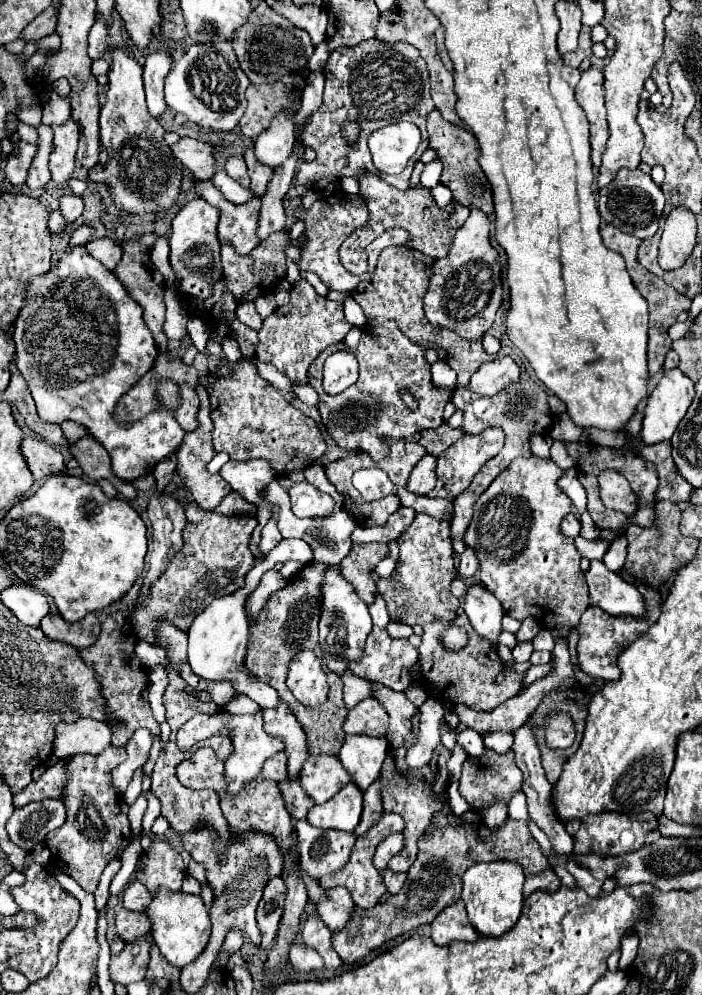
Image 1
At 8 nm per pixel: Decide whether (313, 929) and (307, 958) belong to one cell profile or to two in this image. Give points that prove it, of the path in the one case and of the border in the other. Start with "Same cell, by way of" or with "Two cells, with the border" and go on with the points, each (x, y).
Two cells, with the border (303, 942), (304, 944), (307, 944), (309, 947), (315, 949), (317, 953), (319, 953), (319, 955), (322, 957), (322, 960), (324, 961), (325, 969)

